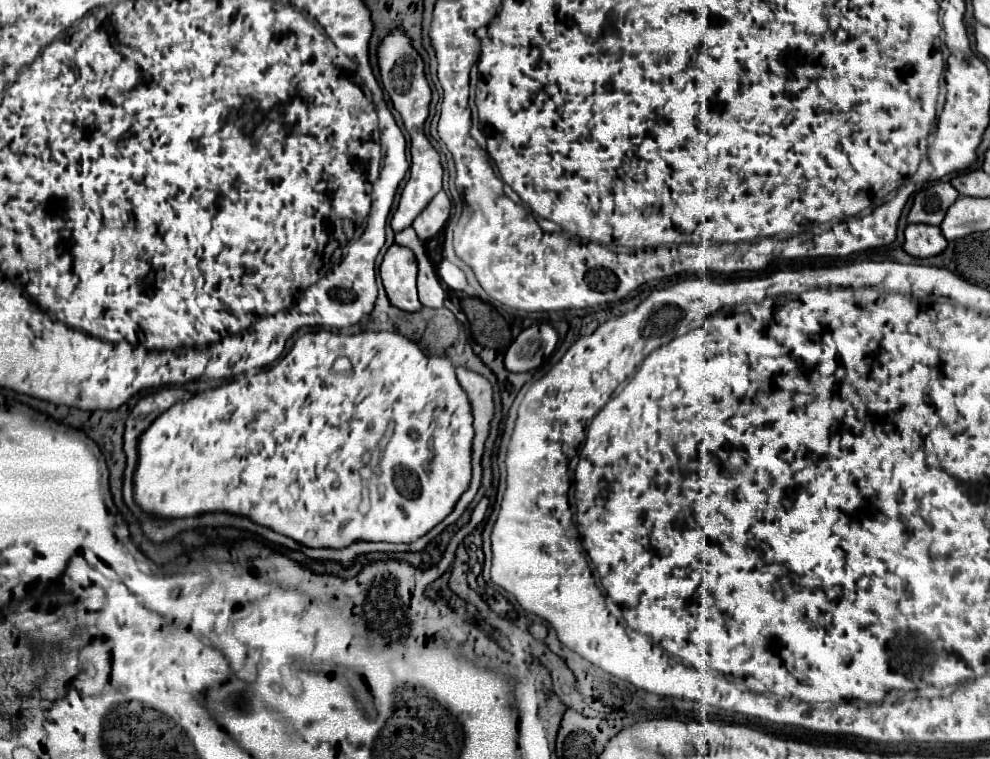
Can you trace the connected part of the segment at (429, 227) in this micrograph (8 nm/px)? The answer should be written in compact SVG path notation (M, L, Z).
M441 190L427 204L427 208L413 220L411 226L421 240L427 240L427 238L433 238L445 226L449 216L451 216L451 202L449 202L449 196Z

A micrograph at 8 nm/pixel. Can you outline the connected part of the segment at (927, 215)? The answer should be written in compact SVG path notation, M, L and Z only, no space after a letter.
M935 182L919 190L909 210L909 224L933 224L939 226L945 218L947 208L959 198L959 192L949 182Z

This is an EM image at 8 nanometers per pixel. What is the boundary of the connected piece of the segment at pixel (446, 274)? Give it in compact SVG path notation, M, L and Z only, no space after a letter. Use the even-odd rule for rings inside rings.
M443 260L443 262L441 262L441 266L439 266L439 276L441 276L441 280L443 280L447 286L451 286L453 290L465 290L465 286L467 286L465 274L463 274L455 264L451 264L449 260Z

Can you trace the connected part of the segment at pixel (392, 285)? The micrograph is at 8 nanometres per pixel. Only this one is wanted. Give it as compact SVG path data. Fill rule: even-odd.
M393 244L381 262L379 268L383 288L393 306L405 312L421 310L421 302L417 298L417 262L409 248L401 248Z

